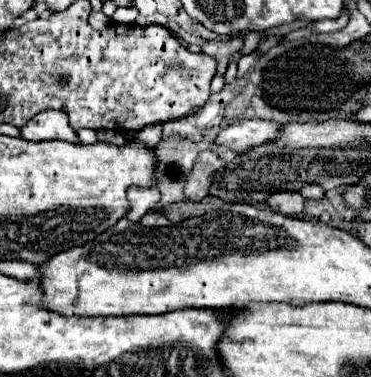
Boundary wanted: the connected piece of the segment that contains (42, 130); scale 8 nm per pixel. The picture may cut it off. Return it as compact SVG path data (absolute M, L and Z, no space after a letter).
M42 110L36 114L28 126L20 128L20 136L24 140L66 140L66 142L78 142L76 132L68 126L68 116L62 110Z

